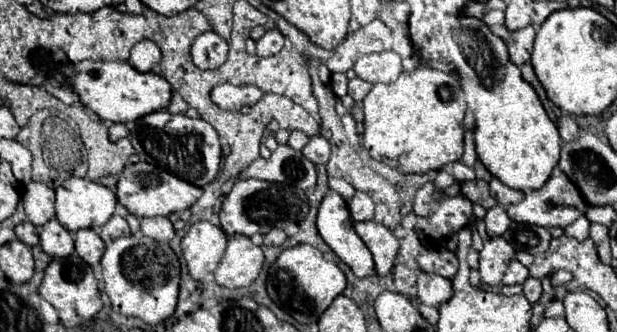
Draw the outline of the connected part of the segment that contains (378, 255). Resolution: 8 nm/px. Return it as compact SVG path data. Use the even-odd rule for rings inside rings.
M375 220L357 222L355 230L373 254L375 274L387 276L395 266L395 256L397 256L397 248L399 248L395 234L389 228L385 228L383 224L377 224Z

